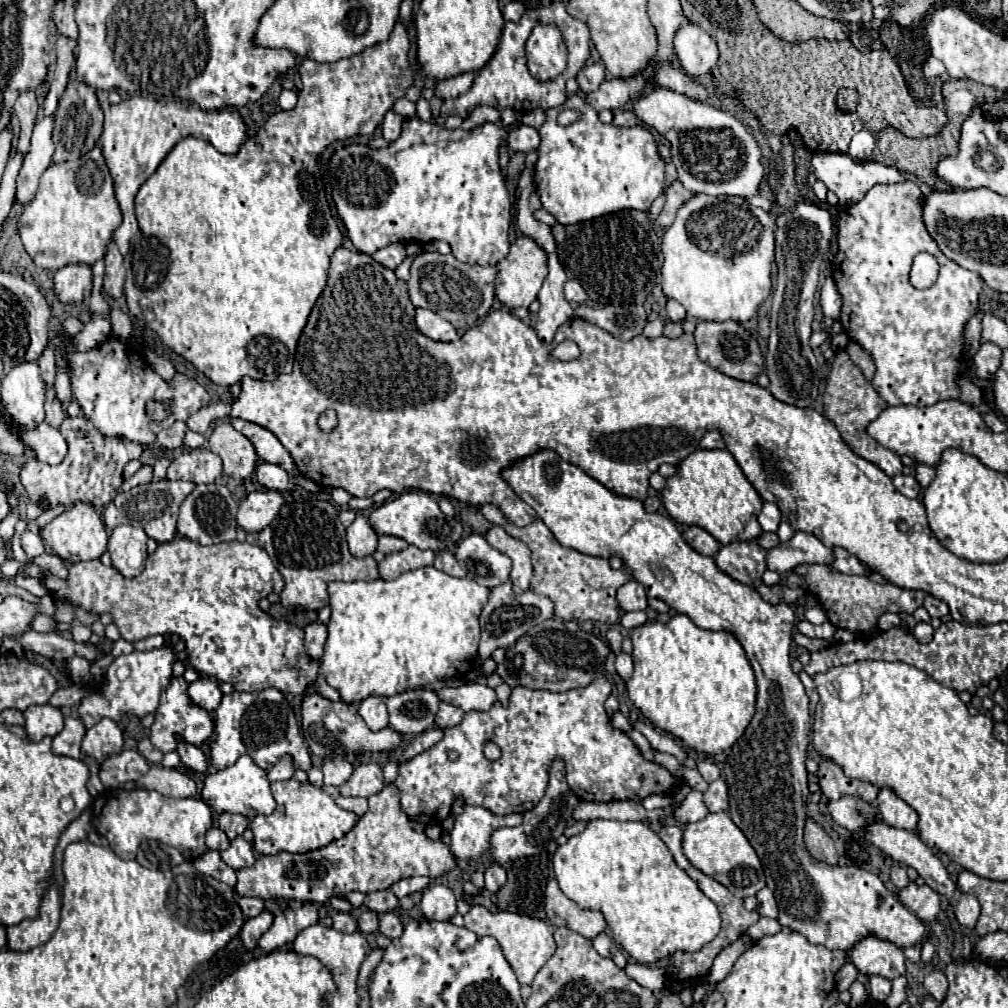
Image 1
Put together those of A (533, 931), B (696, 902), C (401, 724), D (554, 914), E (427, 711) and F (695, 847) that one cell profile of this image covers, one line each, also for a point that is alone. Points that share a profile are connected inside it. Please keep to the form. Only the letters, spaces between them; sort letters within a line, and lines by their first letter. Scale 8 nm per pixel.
A
B
C E
D
F

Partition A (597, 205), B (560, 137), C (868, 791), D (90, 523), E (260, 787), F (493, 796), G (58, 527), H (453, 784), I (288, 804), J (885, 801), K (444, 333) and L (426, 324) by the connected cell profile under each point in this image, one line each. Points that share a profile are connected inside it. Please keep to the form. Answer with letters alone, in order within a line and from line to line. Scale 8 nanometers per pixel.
A B
C
D G
E
F H
I
J
K L

